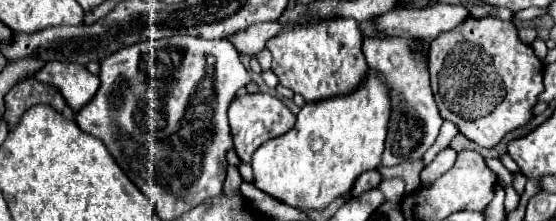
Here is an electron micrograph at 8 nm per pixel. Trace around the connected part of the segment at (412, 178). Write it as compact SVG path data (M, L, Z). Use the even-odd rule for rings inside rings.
M404 161L400 165L394 165L394 167L384 167L380 165L378 167L380 175L384 179L390 179L390 177L398 177L406 183L406 195L412 195L412 191L420 189L420 171L422 171L422 161Z

